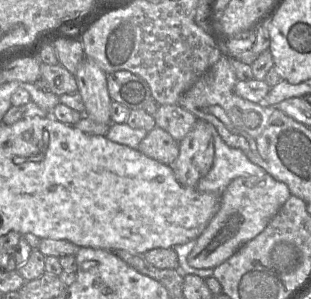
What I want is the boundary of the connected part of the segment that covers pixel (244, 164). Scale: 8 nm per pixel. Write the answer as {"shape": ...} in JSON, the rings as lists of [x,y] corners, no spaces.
{"shape":[[[213,130],[213,138],[215,150],[213,166],[199,181],[197,185],[199,191],[222,196],[234,179],[266,173],[262,167],[252,163],[243,151],[229,147],[217,130]]]}

